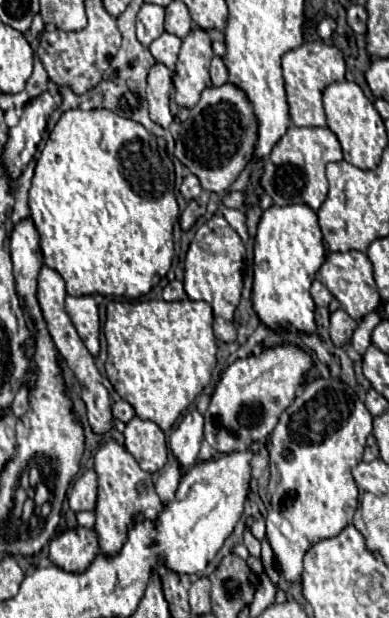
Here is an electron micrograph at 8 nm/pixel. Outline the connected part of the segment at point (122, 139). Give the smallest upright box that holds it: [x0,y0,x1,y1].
[29,108,179,300]

